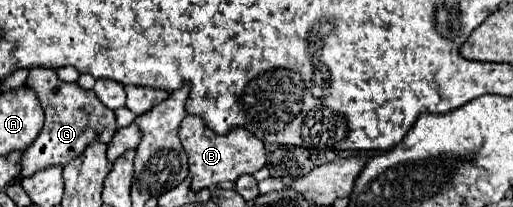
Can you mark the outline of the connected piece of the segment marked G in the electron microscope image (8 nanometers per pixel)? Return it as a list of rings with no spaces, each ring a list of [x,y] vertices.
[[[32,68],[24,86],[36,92],[44,108],[46,122],[44,122],[42,134],[20,158],[20,176],[18,176],[20,180],[26,176],[32,176],[42,168],[52,168],[52,166],[64,168],[66,164],[70,164],[70,160],[78,158],[88,148],[88,144],[92,142],[108,144],[112,140],[118,128],[114,112],[106,108],[92,90],[82,90],[76,82],[68,84],[58,80],[56,70],[50,70],[50,68]]]

